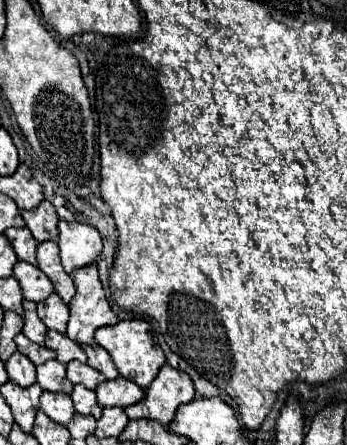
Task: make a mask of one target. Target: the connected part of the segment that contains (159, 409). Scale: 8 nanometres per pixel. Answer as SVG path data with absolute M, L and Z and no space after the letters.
M165 363L155 381L145 391L145 399L127 407L125 415L129 419L151 419L159 421L161 425L169 425L177 407L189 403L193 397L195 389L189 375Z

